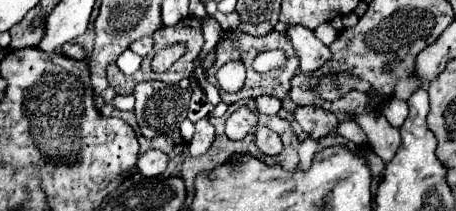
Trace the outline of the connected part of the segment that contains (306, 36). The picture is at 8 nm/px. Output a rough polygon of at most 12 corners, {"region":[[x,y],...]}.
{"region":[[303,26],[285,34],[303,72],[329,60],[329,48]]}

